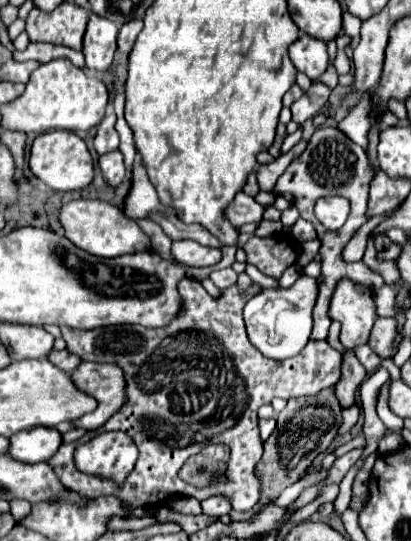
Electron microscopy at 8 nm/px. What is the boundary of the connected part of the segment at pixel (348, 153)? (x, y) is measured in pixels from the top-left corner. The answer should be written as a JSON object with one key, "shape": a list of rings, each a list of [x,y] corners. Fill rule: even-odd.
{"shape":[[[322,127],[316,129],[312,139],[308,141],[308,147],[304,149],[304,153],[300,157],[296,157],[288,169],[282,173],[282,177],[278,179],[274,191],[276,193],[290,193],[294,195],[296,201],[296,209],[300,211],[300,217],[310,221],[316,231],[318,231],[318,239],[322,241],[320,247],[320,257],[322,257],[322,273],[318,277],[318,287],[320,287],[320,295],[314,307],[314,329],[310,339],[320,341],[328,337],[328,327],[332,323],[332,319],[328,317],[328,303],[330,303],[330,295],[338,283],[338,279],[348,277],[360,285],[366,287],[374,287],[380,289],[384,285],[384,279],[374,273],[372,269],[368,269],[362,261],[358,263],[344,263],[340,259],[340,253],[344,249],[344,245],[352,239],[352,235],[368,221],[368,191],[370,191],[370,181],[374,179],[374,167],[370,165],[370,159],[366,155],[366,151],[356,145],[354,141],[350,141],[338,127]],[[324,195],[340,195],[344,199],[348,199],[352,203],[348,221],[338,229],[338,231],[328,231],[316,217],[314,217],[314,203],[318,197]]]}

